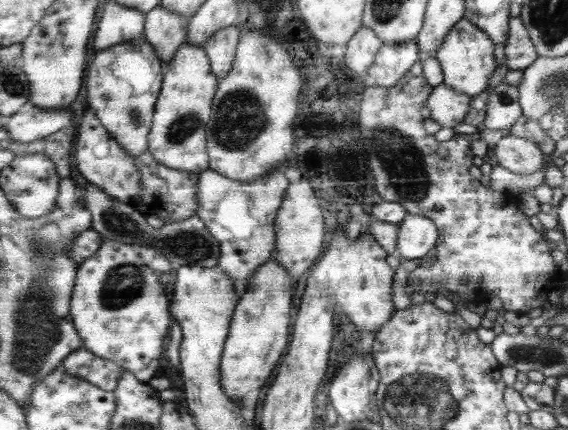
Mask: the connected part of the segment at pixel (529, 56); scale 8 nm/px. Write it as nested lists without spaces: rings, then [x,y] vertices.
[[[520,17],[508,21],[508,41],[504,45],[506,64],[509,70],[523,70],[539,56]]]

